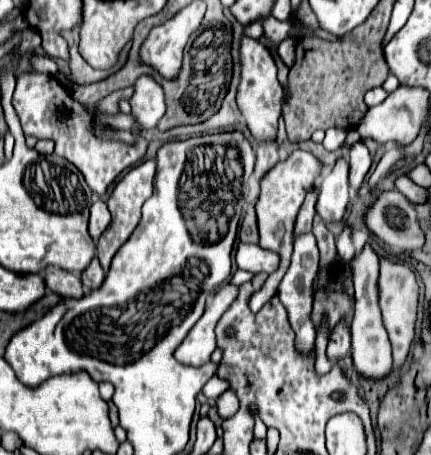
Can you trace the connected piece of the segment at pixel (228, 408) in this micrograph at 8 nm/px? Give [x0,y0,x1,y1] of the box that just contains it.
[217,390,239,420]

